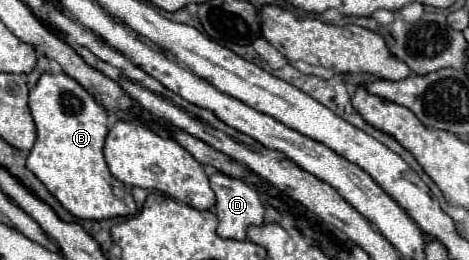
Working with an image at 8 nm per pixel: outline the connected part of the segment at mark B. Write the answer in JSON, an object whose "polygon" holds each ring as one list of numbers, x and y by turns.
{"polygon":[[41,75,29,93,29,109,37,127,37,141,27,157,29,171,77,219,113,219,137,213,131,187,115,179,103,159,107,113,69,75]]}

